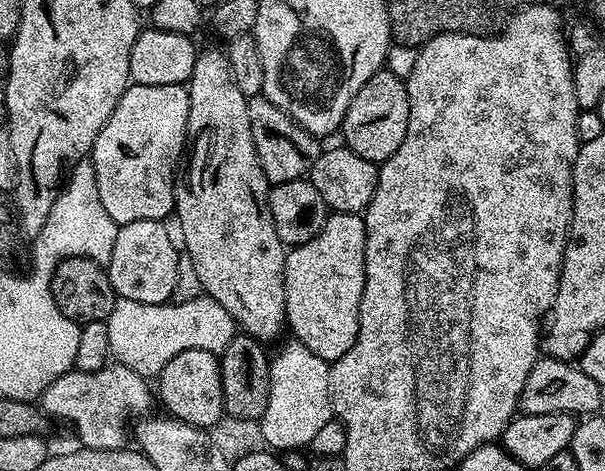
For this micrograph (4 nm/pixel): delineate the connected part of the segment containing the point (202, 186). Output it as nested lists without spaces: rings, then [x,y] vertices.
[[[200,49],[196,53],[187,95],[191,105],[187,121],[188,139],[183,146],[181,169],[175,180],[173,211],[174,217],[179,217],[179,230],[183,233],[182,249],[193,260],[202,293],[217,300],[217,304],[229,312],[242,333],[252,334],[260,342],[270,344],[279,333],[284,333],[287,321],[283,283],[285,247],[277,236],[277,228],[273,228],[273,216],[267,207],[269,183],[253,144],[247,111],[248,99],[241,88],[237,88],[229,60],[222,49]]]

